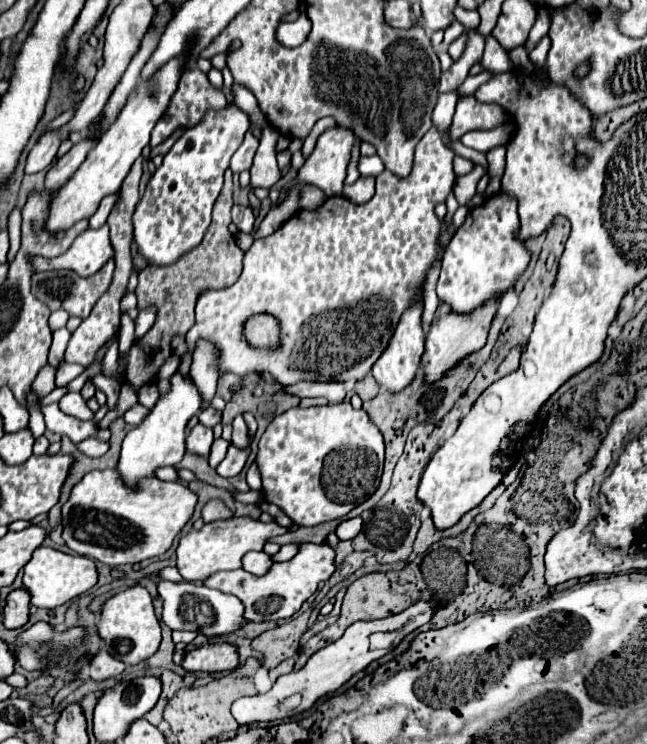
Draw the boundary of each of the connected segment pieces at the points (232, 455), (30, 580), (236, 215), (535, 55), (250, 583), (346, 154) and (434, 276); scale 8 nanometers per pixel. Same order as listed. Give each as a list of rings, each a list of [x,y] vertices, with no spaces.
[[[231,445],[229,451],[227,451],[227,457],[219,463],[217,473],[219,473],[221,477],[233,477],[233,475],[237,475],[237,473],[243,469],[243,465],[245,465],[247,455],[249,455],[249,449],[241,451],[241,449],[237,449],[237,447]]]
[[[39,547],[35,549],[31,561],[23,569],[23,587],[31,593],[31,603],[35,607],[55,609],[69,603],[71,599],[81,597],[91,587],[95,587],[97,577],[99,573],[93,559],[85,555],[69,555],[51,547]]]
[[[235,205],[233,207],[233,223],[237,225],[239,231],[243,233],[253,233],[253,225],[255,225],[255,215],[251,211],[251,207],[243,207],[243,205]]]
[[[546,35],[543,37],[543,39],[541,39],[537,47],[535,47],[535,49],[529,53],[529,58],[536,67],[541,68],[545,66],[547,53],[550,49],[550,46],[550,38],[548,35]]]
[[[299,543],[299,551],[293,559],[289,559],[285,563],[275,563],[273,569],[263,577],[251,575],[245,569],[221,571],[221,573],[213,573],[213,577],[209,577],[205,581],[205,585],[239,597],[245,605],[247,621],[275,621],[275,619],[295,615],[301,609],[301,605],[317,591],[319,583],[329,581],[329,577],[335,573],[335,569],[337,569],[335,551],[327,543],[321,543],[321,545]]]
[[[341,125],[329,127],[329,129],[319,137],[319,141],[317,141],[313,153],[305,159],[305,165],[299,169],[297,179],[283,187],[283,193],[281,193],[281,199],[279,199],[279,201],[283,201],[285,191],[287,191],[293,183],[297,183],[297,181],[303,181],[303,183],[309,183],[309,185],[319,187],[327,197],[341,195],[345,171],[347,171],[347,165],[349,165],[349,161],[351,161],[351,151],[353,151],[353,147],[355,147],[357,141],[359,141],[359,137],[355,135],[353,129],[345,129],[345,127],[341,127]]]
[[[441,253],[441,257],[439,257],[431,266],[431,269],[427,274],[427,283],[425,283],[424,287],[422,324],[425,336],[431,329],[433,317],[435,317],[435,312],[439,306],[439,299],[436,294],[436,284],[440,273],[442,258],[443,253]]]

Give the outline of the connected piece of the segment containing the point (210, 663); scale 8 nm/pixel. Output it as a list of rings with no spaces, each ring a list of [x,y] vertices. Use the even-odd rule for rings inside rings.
[[[229,643],[199,647],[195,651],[189,651],[183,659],[183,669],[187,671],[219,673],[219,671],[233,671],[237,665],[239,665],[237,649]]]

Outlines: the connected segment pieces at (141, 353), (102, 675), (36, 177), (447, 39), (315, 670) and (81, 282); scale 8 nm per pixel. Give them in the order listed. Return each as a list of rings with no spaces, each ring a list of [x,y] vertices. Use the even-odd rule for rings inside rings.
[[[227,169],[223,191],[213,205],[213,221],[211,221],[201,245],[197,245],[185,257],[181,257],[181,261],[177,261],[177,265],[173,265],[173,267],[169,265],[169,269],[157,269],[155,265],[147,265],[139,273],[139,285],[135,291],[137,307],[139,309],[155,307],[157,317],[155,317],[153,327],[141,339],[137,339],[125,355],[125,383],[135,393],[139,393],[141,387],[145,387],[157,379],[161,365],[165,363],[165,359],[169,359],[173,355],[173,349],[171,349],[173,337],[185,335],[195,325],[195,299],[199,295],[199,281],[209,281],[209,277],[213,277],[213,267],[221,267],[221,257],[241,257],[241,253],[237,249],[233,249],[235,239],[227,229],[227,225],[231,223],[231,207],[233,207],[231,169]]]
[[[107,651],[97,653],[97,657],[93,657],[91,661],[91,679],[93,681],[103,681],[109,677],[117,677],[125,671],[125,663],[117,661],[115,657],[111,657]]]
[[[46,168],[38,173],[25,175],[22,181],[21,189],[19,191],[18,203],[25,204],[30,192],[40,192],[43,190],[45,175],[49,169],[50,168]]]
[[[455,21],[451,27],[447,27],[443,41],[437,48],[439,49],[439,47],[441,47],[441,51],[445,51],[445,49],[448,49],[449,45],[451,45],[451,43],[453,43],[453,41],[463,33],[463,31],[465,31],[465,27],[463,27],[461,23],[457,23],[457,21]]]
[[[419,601],[419,603],[411,605],[409,609],[405,609],[403,613],[397,613],[397,615],[391,615],[391,617],[385,617],[385,619],[379,619],[379,621],[357,621],[357,623],[353,623],[345,631],[345,635],[341,639],[337,639],[335,643],[329,643],[329,647],[319,649],[307,661],[307,665],[303,669],[293,671],[293,673],[287,673],[287,675],[281,675],[267,693],[237,699],[233,703],[233,707],[231,707],[233,717],[237,719],[239,725],[251,725],[251,723],[257,723],[257,721],[287,719],[287,717],[293,717],[293,715],[299,715],[299,713],[307,711],[309,707],[313,707],[313,703],[319,697],[337,691],[355,673],[363,671],[371,661],[375,661],[375,659],[379,659],[379,657],[385,655],[385,651],[371,651],[369,649],[369,635],[371,633],[375,633],[375,631],[395,631],[395,629],[405,627],[405,633],[403,635],[407,635],[407,633],[419,629],[421,625],[429,623],[429,619],[431,619],[433,613],[435,613],[435,609],[433,609],[431,603]],[[409,619],[411,619],[411,625],[407,625]]]
[[[109,261],[105,267],[101,267],[93,277],[79,277],[77,273],[73,271],[45,271],[45,273],[33,273],[31,277],[31,293],[43,303],[47,305],[51,311],[57,311],[57,309],[65,309],[69,315],[75,315],[75,317],[81,317],[85,319],[93,305],[99,301],[99,297],[109,289],[111,281],[113,281],[113,269],[115,269],[115,263]]]

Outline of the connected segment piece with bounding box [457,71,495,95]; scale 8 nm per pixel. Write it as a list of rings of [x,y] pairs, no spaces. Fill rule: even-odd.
[[[483,71],[483,73],[479,73],[479,75],[471,75],[471,77],[467,77],[467,79],[465,79],[465,83],[463,83],[463,85],[459,85],[459,87],[457,87],[457,91],[459,91],[461,95],[475,93],[475,91],[477,91],[477,87],[479,87],[479,85],[483,85],[483,83],[487,83],[493,75],[495,75],[495,73],[491,73],[491,71]]]

